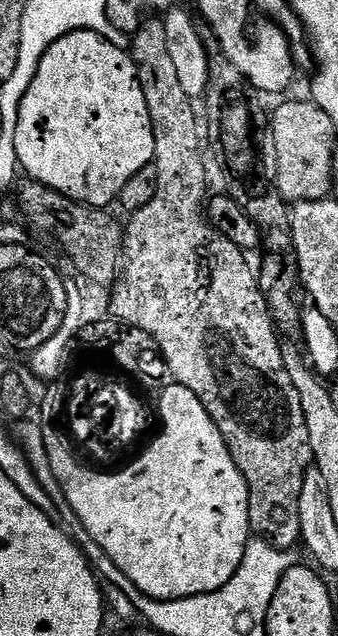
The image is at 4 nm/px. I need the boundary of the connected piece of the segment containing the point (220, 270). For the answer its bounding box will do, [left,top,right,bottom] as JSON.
[110,18,314,549]

